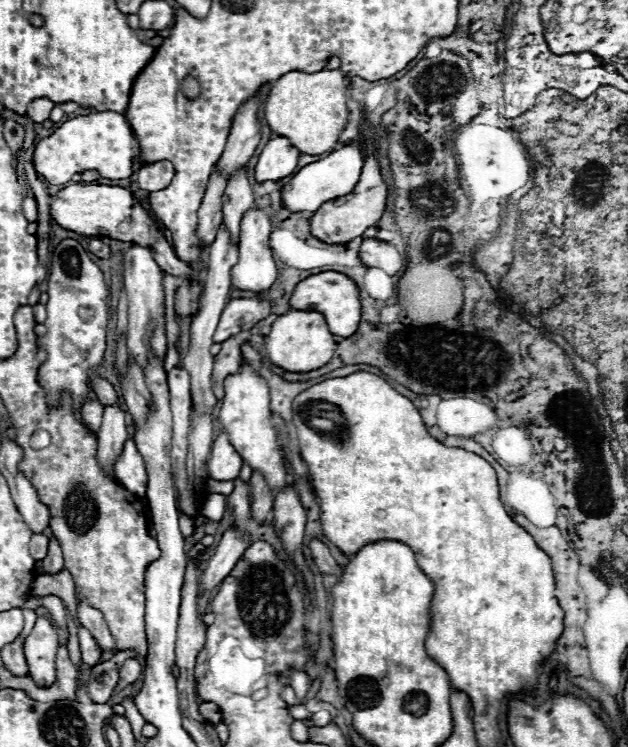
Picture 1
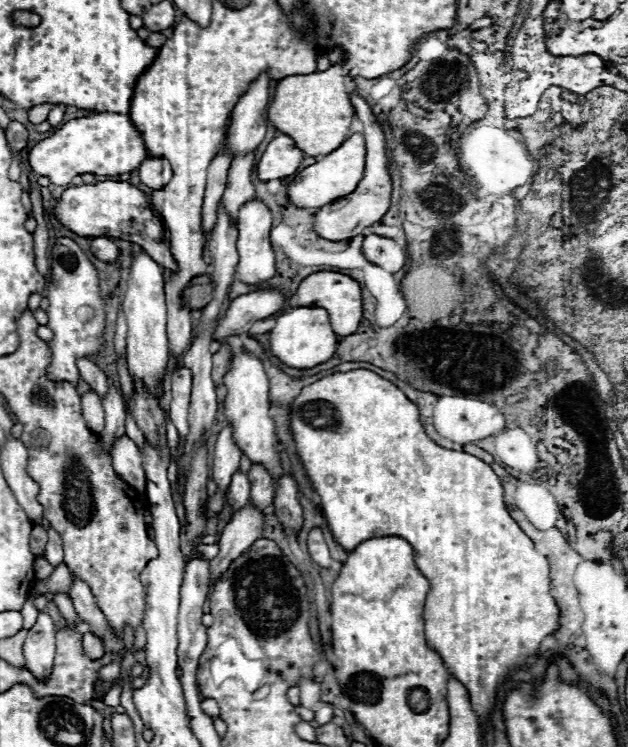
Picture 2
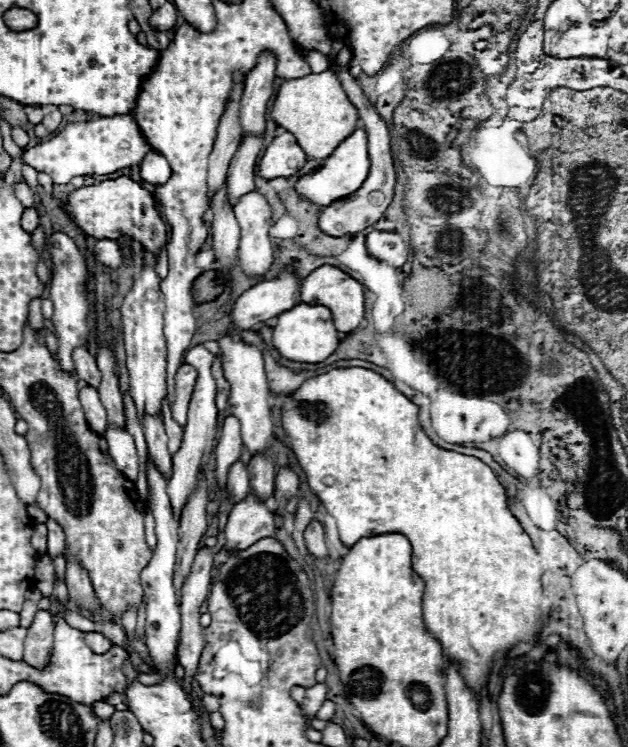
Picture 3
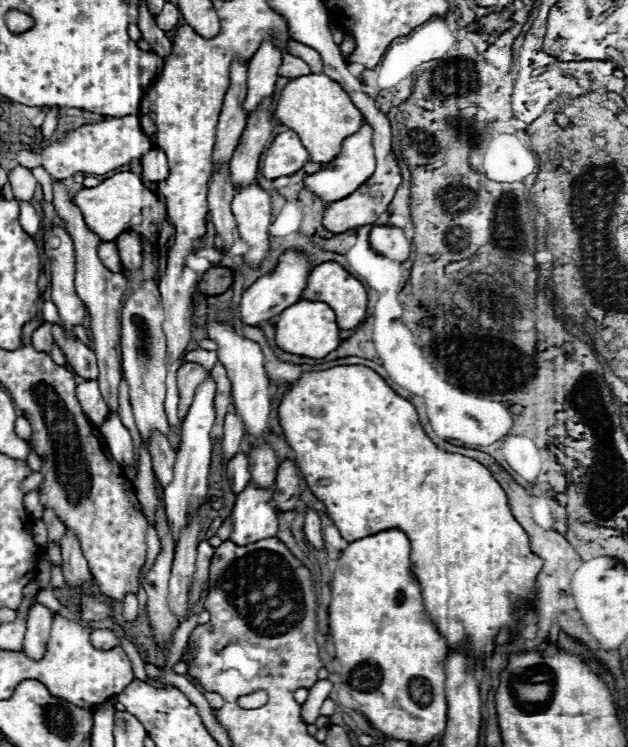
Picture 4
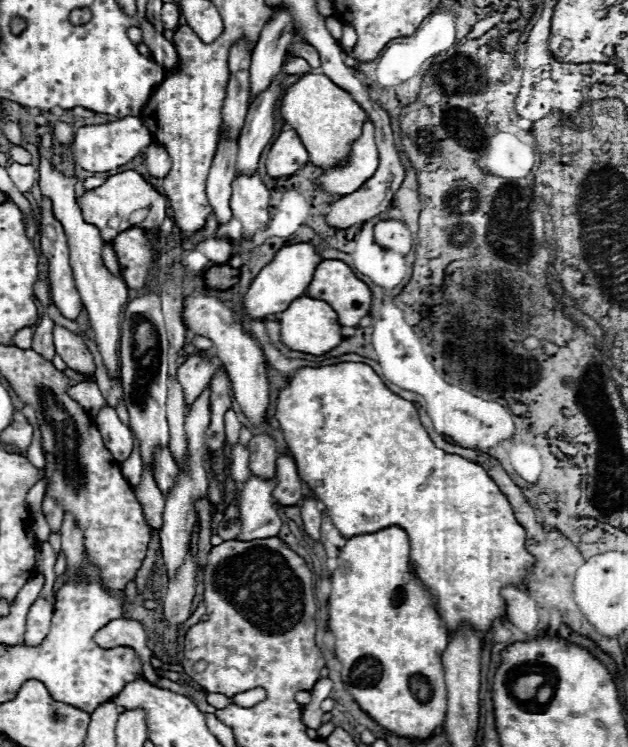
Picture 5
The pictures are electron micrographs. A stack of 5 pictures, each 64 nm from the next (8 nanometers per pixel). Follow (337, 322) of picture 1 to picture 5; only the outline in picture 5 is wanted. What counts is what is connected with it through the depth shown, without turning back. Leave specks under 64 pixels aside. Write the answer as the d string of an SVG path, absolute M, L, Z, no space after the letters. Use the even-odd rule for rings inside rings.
M322 260L316 266L316 272L314 272L314 278L306 290L306 296L328 302L338 314L340 326L358 326L358 322L368 314L370 300L372 300L370 288L362 280L358 280L356 274L340 260Z

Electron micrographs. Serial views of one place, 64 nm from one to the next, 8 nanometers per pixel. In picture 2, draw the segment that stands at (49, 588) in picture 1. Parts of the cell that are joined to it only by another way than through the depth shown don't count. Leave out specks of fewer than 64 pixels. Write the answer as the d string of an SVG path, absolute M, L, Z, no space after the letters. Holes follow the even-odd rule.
M60 564L46 580L36 580L34 582L34 592L36 594L68 594L72 586L72 572Z

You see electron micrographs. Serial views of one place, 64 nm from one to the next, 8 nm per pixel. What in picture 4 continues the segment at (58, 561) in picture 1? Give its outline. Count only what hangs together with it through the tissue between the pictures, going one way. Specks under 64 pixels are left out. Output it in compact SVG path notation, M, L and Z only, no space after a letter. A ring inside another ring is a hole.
M44 510L42 520L44 520L44 524L48 526L48 542L50 542L50 544L60 544L62 538L64 538L64 532L66 532L64 524L56 518L56 514L54 514L52 510Z

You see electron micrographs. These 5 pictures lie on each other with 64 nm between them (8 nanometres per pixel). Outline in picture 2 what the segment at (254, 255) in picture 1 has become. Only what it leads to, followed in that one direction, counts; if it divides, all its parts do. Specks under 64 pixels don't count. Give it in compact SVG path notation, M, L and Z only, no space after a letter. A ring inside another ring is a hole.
M252 200L248 204L244 204L238 212L238 252L240 252L240 262L236 266L236 276L240 282L250 284L250 286L264 286L274 274L276 274L276 266L274 266L274 250L270 246L268 234L272 228L272 216L270 210L260 202L260 200Z

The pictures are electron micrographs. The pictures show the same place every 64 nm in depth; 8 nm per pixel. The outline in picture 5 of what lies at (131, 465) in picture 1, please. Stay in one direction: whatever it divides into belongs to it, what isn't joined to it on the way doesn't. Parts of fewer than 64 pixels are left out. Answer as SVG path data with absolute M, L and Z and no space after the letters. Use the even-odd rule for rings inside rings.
M106 406L98 418L94 420L102 438L104 438L104 444L106 448L112 452L112 456L118 460L118 462L124 462L128 460L130 452L132 452L132 446L134 446L134 440L132 440L132 432L128 426L124 426L120 422L120 418L116 416L116 410Z

